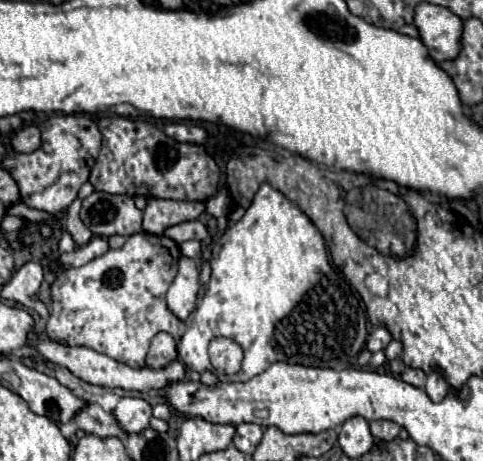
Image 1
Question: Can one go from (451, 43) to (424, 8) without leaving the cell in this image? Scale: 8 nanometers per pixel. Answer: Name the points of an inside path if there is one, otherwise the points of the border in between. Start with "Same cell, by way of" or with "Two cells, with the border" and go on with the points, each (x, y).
Same cell, by way of (453, 31), (424, 20)

